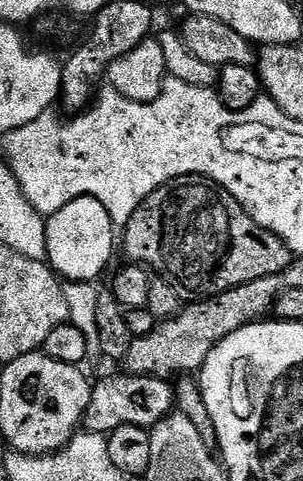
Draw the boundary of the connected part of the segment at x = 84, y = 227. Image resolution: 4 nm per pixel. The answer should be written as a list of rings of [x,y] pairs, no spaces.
[[[77,197],[57,213],[48,215],[46,259],[50,267],[69,282],[95,282],[108,266],[115,250],[116,227],[107,208],[94,197]]]

